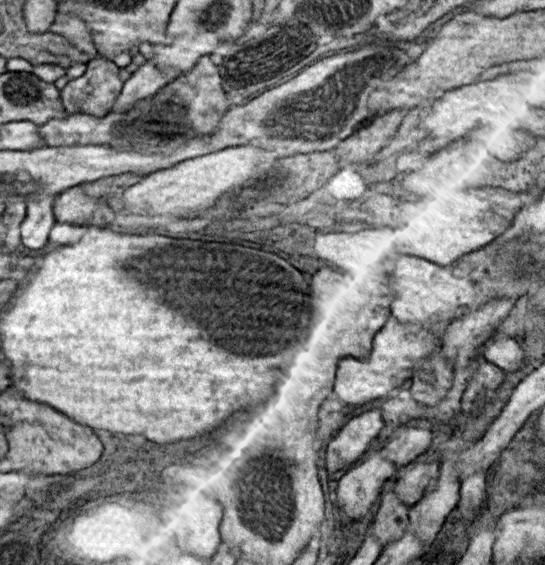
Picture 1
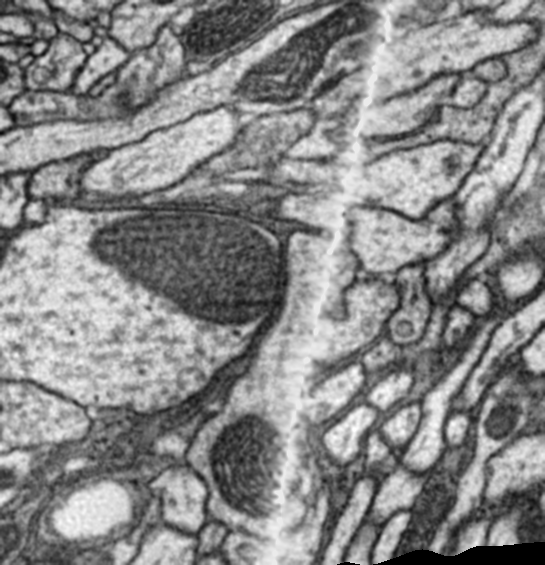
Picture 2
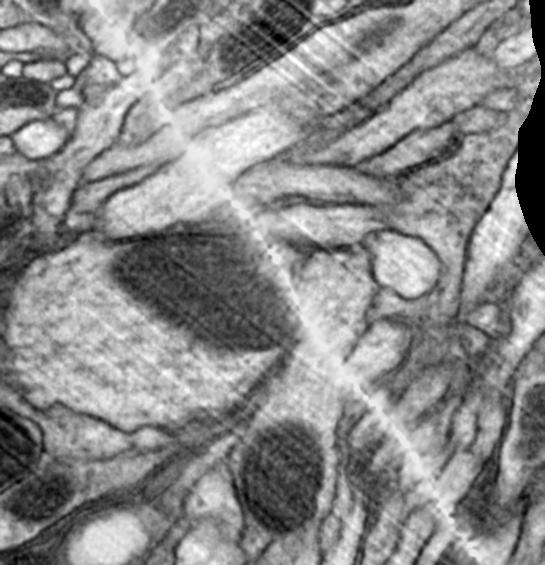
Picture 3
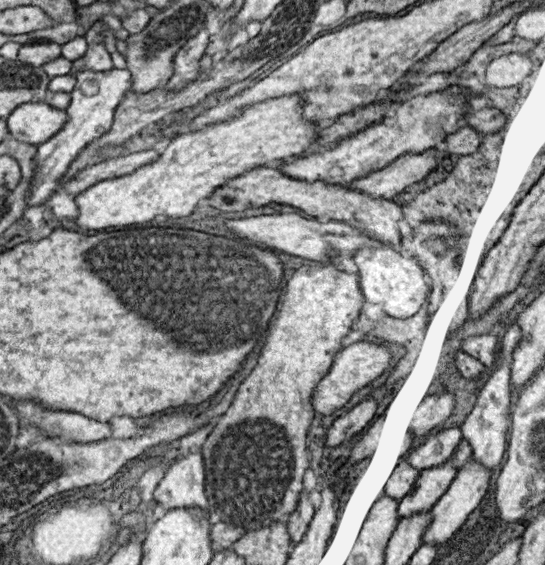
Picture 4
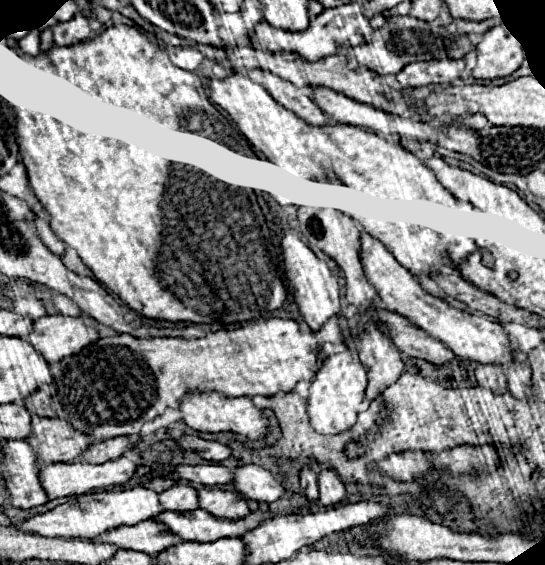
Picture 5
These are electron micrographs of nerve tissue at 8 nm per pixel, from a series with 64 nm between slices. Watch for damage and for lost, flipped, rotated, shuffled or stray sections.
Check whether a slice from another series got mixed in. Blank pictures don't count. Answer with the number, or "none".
none

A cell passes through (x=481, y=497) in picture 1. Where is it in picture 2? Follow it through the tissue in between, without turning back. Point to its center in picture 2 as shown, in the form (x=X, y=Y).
(x=456, y=431)

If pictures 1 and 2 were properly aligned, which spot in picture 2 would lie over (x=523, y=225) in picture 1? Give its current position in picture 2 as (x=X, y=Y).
(x=489, y=171)

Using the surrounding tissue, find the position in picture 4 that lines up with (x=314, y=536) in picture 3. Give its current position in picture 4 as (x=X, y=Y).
(x=281, y=538)

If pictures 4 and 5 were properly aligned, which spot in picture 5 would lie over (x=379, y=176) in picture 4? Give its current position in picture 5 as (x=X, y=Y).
(x=417, y=333)

